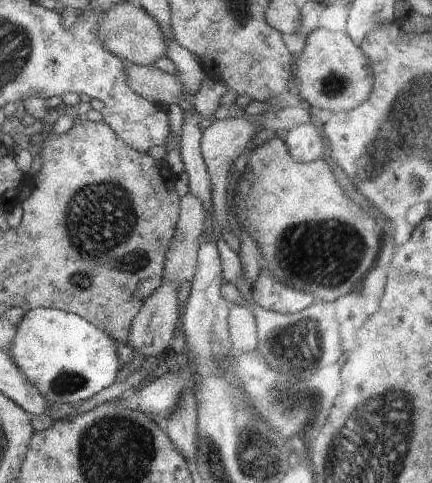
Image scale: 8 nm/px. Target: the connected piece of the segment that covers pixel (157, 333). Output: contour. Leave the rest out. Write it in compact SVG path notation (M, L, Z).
M162 283L144 302L138 314L134 317L129 332L127 345L132 348L134 354L142 354L145 358L158 356L162 350L166 350L168 344L178 344L178 332L176 331L176 322L178 322L178 288L174 283Z

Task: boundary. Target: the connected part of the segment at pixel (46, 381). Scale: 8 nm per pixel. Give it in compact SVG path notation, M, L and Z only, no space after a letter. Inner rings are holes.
M36 307L26 311L18 322L7 353L45 399L58 404L80 404L115 382L122 366L114 342L103 330L76 313Z

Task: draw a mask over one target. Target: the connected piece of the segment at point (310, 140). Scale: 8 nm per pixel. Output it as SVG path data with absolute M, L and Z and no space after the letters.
M311 122L298 125L292 130L286 130L282 133L291 157L299 163L309 163L323 159L324 142L321 135Z

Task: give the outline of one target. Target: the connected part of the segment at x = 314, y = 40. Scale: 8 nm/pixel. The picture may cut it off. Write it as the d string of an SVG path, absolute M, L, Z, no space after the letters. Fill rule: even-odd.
M319 26L307 34L303 49L294 59L295 86L299 98L304 98L313 107L331 113L348 112L362 104L371 93L373 85L371 62L344 31L331 31Z

